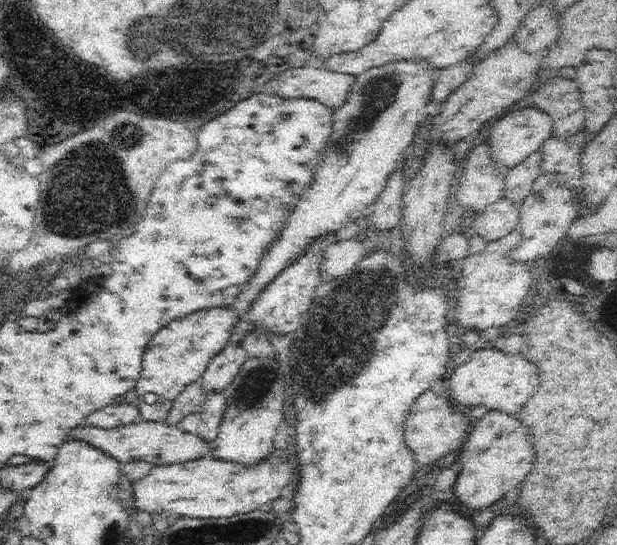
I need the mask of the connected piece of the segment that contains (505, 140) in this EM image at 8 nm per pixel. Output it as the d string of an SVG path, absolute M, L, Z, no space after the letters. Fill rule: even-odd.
M535 105L527 108L512 110L508 115L499 119L489 134L489 141L492 143L493 157L507 167L516 166L529 154L539 149L546 138L552 135L554 122L552 116L546 111L537 108Z

